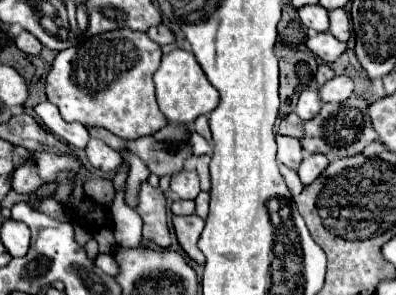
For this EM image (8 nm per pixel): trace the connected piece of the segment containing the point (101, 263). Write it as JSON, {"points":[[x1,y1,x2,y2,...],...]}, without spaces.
{"points":[[99,254,97,260,95,260,95,264,97,264,103,272,107,272,109,276,117,276,117,274,119,274,119,264,115,262,115,258,113,258,111,254]]}

